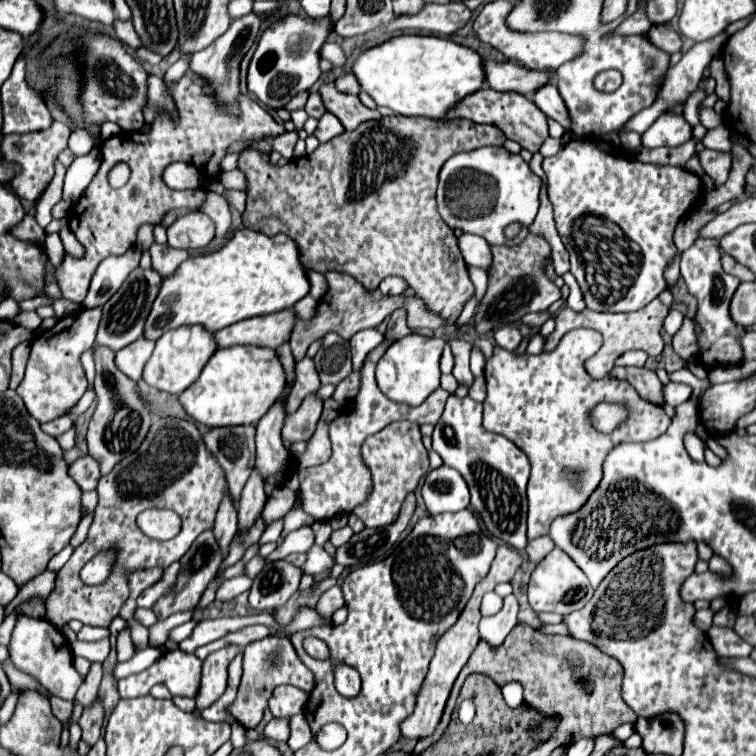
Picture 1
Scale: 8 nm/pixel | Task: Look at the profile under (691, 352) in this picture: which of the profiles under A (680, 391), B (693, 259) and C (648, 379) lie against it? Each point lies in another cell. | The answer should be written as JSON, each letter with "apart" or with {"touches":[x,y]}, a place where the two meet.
{"A":"apart","B":{"touches":[698,347]},"C":"apart"}

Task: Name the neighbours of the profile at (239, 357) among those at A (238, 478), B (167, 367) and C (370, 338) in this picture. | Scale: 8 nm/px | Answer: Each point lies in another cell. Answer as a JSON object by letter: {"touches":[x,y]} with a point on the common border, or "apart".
{"A":{"touches":[233,425]},"B":{"touches":[200,372]},"C":"apart"}

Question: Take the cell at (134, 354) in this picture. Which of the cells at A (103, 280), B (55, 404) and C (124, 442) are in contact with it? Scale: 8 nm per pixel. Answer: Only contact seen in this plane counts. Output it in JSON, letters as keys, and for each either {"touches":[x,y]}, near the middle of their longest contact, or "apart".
{"A":"apart","B":"apart","C":{"touches":[122,371]}}

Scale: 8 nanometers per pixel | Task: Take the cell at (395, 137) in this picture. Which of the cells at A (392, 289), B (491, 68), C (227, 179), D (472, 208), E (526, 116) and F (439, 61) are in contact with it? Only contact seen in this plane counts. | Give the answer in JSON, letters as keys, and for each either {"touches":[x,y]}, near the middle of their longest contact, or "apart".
{"A":{"touches":[395,275]},"B":"apart","C":{"touches":[245,176]},"D":{"touches":[439,173]},"E":{"touches":[477,123]},"F":{"touches":[419,116]}}

